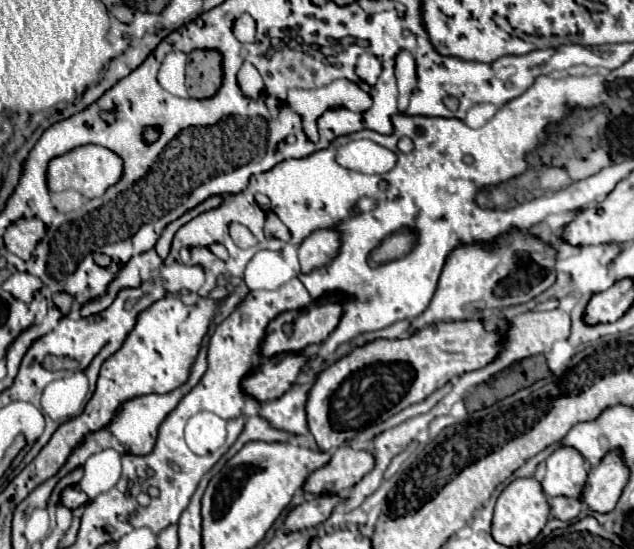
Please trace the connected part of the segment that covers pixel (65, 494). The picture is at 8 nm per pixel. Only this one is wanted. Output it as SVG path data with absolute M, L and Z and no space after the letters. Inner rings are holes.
M77 486L65 488L65 490L61 492L61 498L59 498L59 504L65 506L65 508L71 508L71 510L83 506L85 502L87 502L87 496L85 496Z

